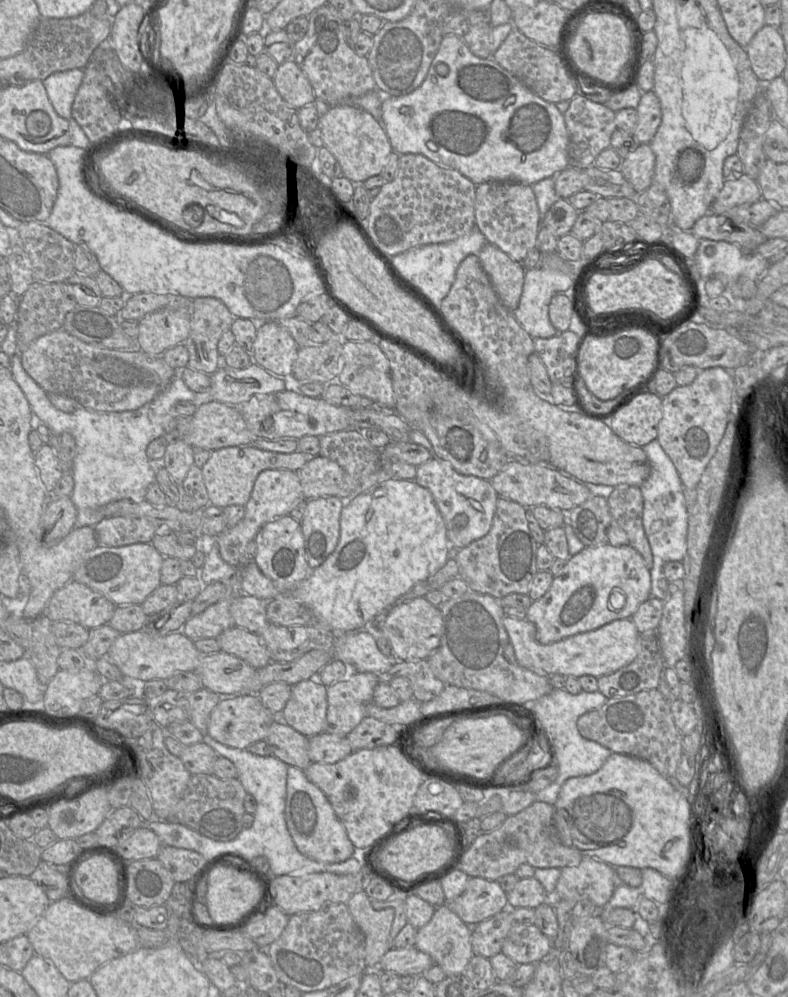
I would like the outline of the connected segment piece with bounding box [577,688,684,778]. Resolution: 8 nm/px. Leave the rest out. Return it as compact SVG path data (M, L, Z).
M658 688L610 698L602 707L581 715L577 728L584 738L598 742L614 753L645 759L664 777L675 776L684 736L675 725L670 702Z

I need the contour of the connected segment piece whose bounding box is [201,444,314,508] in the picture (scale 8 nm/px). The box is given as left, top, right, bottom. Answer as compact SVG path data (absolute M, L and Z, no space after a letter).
M251 444L244 446L229 446L211 451L209 459L202 466L202 475L208 492L209 502L216 507L225 508L230 505L246 505L254 483L260 472L267 469L288 469L298 471L314 456L294 451L292 453L277 453L258 449Z

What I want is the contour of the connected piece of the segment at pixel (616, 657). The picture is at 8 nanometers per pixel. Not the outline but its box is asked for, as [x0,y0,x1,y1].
[503,615,640,678]

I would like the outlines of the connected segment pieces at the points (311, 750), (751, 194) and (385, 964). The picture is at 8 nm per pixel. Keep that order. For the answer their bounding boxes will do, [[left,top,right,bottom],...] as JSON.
[[308,732,354,764],[710,174,761,215],[378,947,434,976]]

